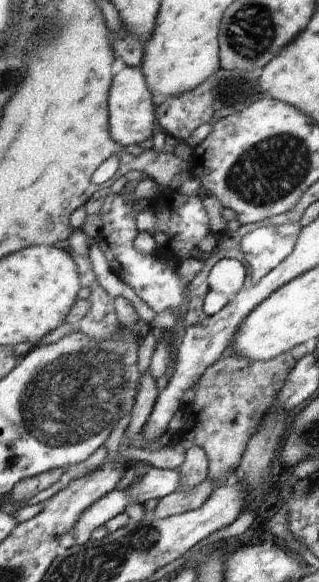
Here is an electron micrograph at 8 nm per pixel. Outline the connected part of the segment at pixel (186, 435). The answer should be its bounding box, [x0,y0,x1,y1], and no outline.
[170,352,296,489]

